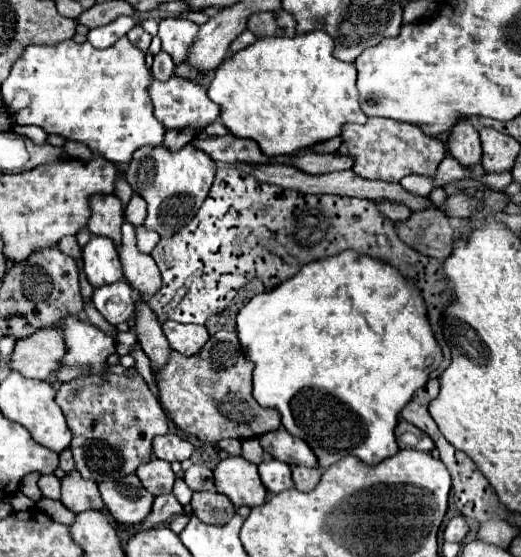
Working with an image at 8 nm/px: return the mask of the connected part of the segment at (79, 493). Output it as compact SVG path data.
M71 472L61 480L61 502L75 514L83 510L105 510L97 484L81 478L79 472Z

